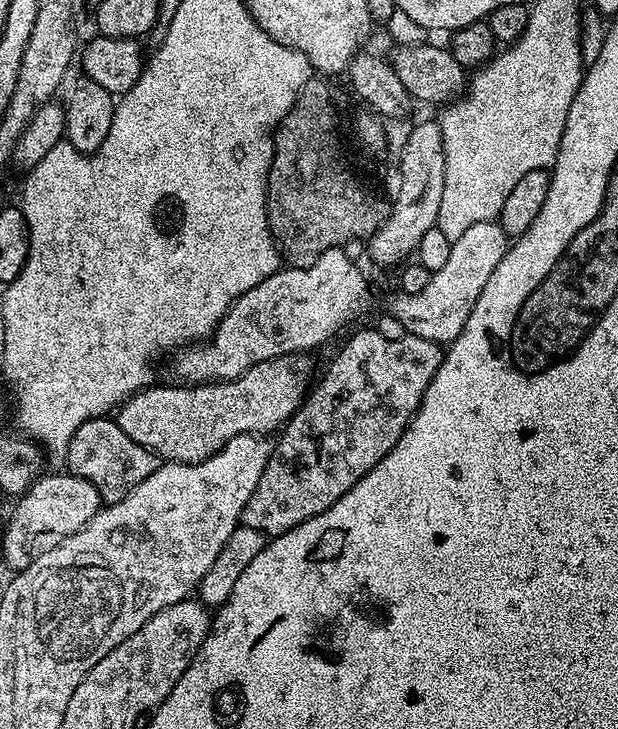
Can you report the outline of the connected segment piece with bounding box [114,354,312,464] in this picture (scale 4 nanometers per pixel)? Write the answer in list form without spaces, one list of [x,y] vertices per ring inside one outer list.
[[[293,354],[263,360],[238,378],[211,384],[176,386],[180,388],[149,386],[120,405],[114,419],[138,446],[146,446],[161,461],[197,464],[220,452],[238,434],[272,434],[283,429],[304,403],[308,375],[312,372],[308,359],[307,355]]]

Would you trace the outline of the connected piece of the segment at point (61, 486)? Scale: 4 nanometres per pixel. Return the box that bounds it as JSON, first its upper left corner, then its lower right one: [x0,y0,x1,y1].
[4,474,102,570]

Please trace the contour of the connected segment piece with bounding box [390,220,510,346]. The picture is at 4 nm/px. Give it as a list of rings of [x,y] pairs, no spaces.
[[[496,220],[470,226],[462,238],[452,241],[450,258],[442,265],[442,270],[432,273],[430,282],[426,282],[418,294],[396,294],[390,314],[402,322],[405,333],[409,336],[426,338],[441,346],[451,344],[454,338],[458,338],[458,334],[462,334],[462,326],[466,326],[466,318],[470,318],[470,310],[474,310],[478,294],[482,294],[490,274],[494,274],[498,262],[502,262],[507,254],[509,243],[510,237]]]

